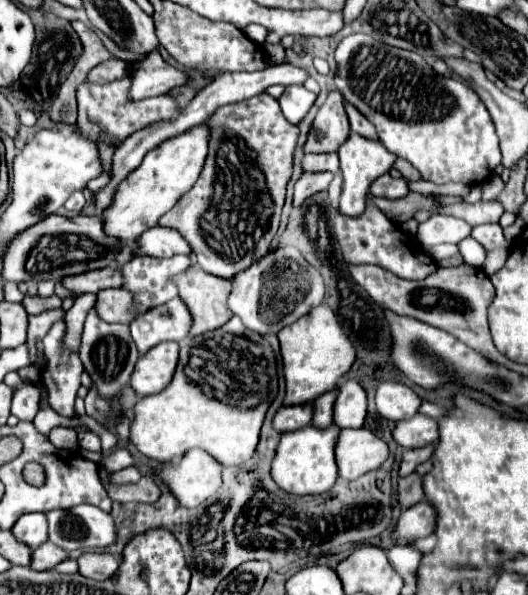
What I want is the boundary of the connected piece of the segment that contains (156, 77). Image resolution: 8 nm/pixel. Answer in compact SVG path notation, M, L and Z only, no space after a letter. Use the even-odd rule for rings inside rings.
M152 51L148 57L138 61L132 71L130 99L146 99L156 95L166 95L172 89L188 81L188 69L178 69L168 65L158 51Z

